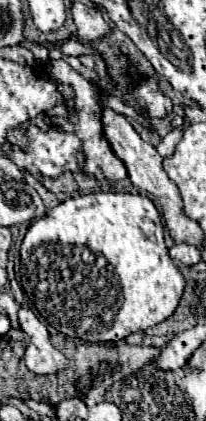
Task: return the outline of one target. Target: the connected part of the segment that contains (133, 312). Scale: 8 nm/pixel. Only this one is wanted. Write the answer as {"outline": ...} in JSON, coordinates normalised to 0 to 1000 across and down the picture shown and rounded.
{"outline":[[[442,458],[345,468],[141,534],[92,601],[92,672],[180,743],[306,796],[432,815],[578,810],[801,762],[859,734],[898,682],[898,663],[801,587],[782,511],[704,463]]]}

